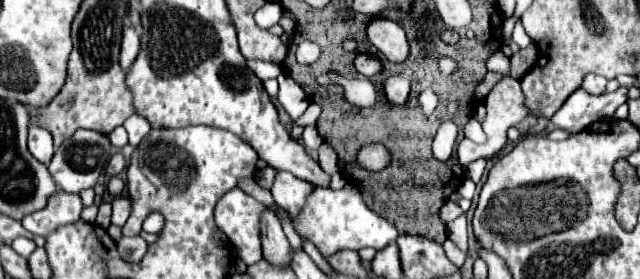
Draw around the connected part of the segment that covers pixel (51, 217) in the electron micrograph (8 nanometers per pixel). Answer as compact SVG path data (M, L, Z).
M56 190L54 198L50 198L50 202L44 210L38 210L38 212L22 218L22 226L28 232L46 238L58 226L76 224L80 220L80 212L82 212L82 202L80 202L78 194L66 194L62 190Z

